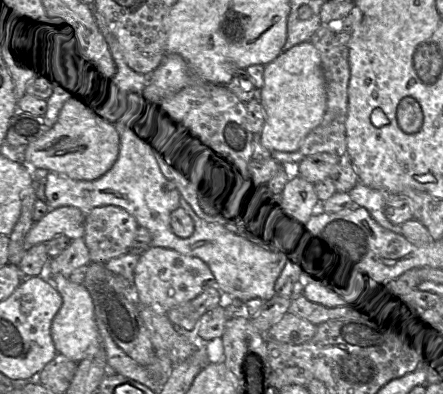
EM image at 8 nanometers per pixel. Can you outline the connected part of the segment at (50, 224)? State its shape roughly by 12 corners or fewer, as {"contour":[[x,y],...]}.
{"contour":[[73,206],[48,207],[25,236],[25,249],[59,233],[83,238],[86,214]]}

